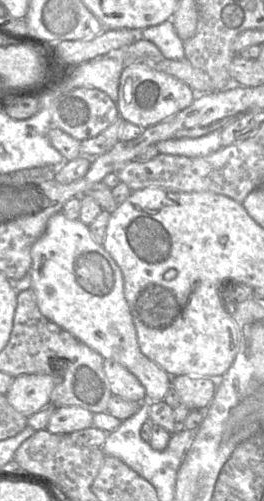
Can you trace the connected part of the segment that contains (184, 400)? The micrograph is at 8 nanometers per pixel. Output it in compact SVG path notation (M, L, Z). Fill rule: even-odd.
M179 375L171 378L171 386L180 398L180 404L190 410L205 410L213 399L215 380L207 377Z

